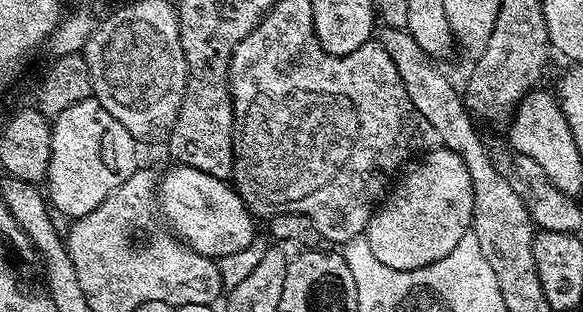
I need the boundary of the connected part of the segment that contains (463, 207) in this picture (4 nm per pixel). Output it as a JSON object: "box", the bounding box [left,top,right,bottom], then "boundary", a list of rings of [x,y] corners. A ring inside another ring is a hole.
{"box":[367,149,473,271],"boundary":[[[434,149],[418,158],[392,184],[391,194],[369,220],[367,238],[371,253],[375,253],[383,265],[410,271],[447,257],[470,230],[472,221],[473,186],[467,165],[453,151]]]}

